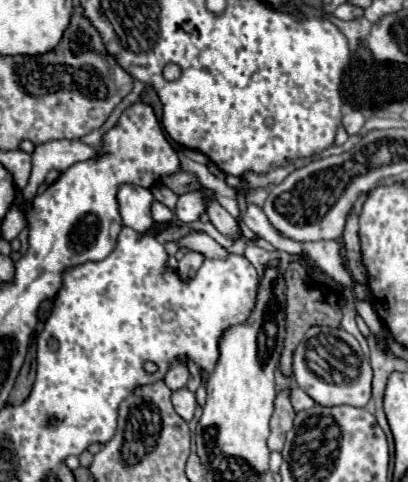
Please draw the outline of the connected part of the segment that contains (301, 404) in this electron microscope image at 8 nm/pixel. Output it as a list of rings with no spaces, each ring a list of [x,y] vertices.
[[[294,387],[292,389],[292,405],[294,405],[296,411],[304,411],[304,409],[314,407],[316,401],[308,393],[304,393],[300,387]]]

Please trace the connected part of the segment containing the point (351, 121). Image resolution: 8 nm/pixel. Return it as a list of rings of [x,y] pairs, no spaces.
[[[360,109],[352,110],[345,119],[342,119],[342,123],[349,135],[357,134],[365,124],[365,121]]]

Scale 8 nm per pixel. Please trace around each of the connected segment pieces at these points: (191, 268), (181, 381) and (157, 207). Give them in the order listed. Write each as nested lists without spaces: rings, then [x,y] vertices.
[[[184,253],[184,257],[178,261],[178,273],[180,273],[180,279],[182,281],[188,281],[196,275],[196,271],[200,269],[204,261],[204,255],[202,253]]]
[[[180,363],[172,365],[172,369],[166,373],[164,383],[166,383],[172,391],[178,391],[178,389],[186,387],[186,383],[188,383],[188,367],[186,367],[186,365],[180,365]]]
[[[156,201],[152,205],[152,217],[154,217],[156,223],[168,223],[172,219],[172,211],[166,205],[162,205],[162,203]]]

